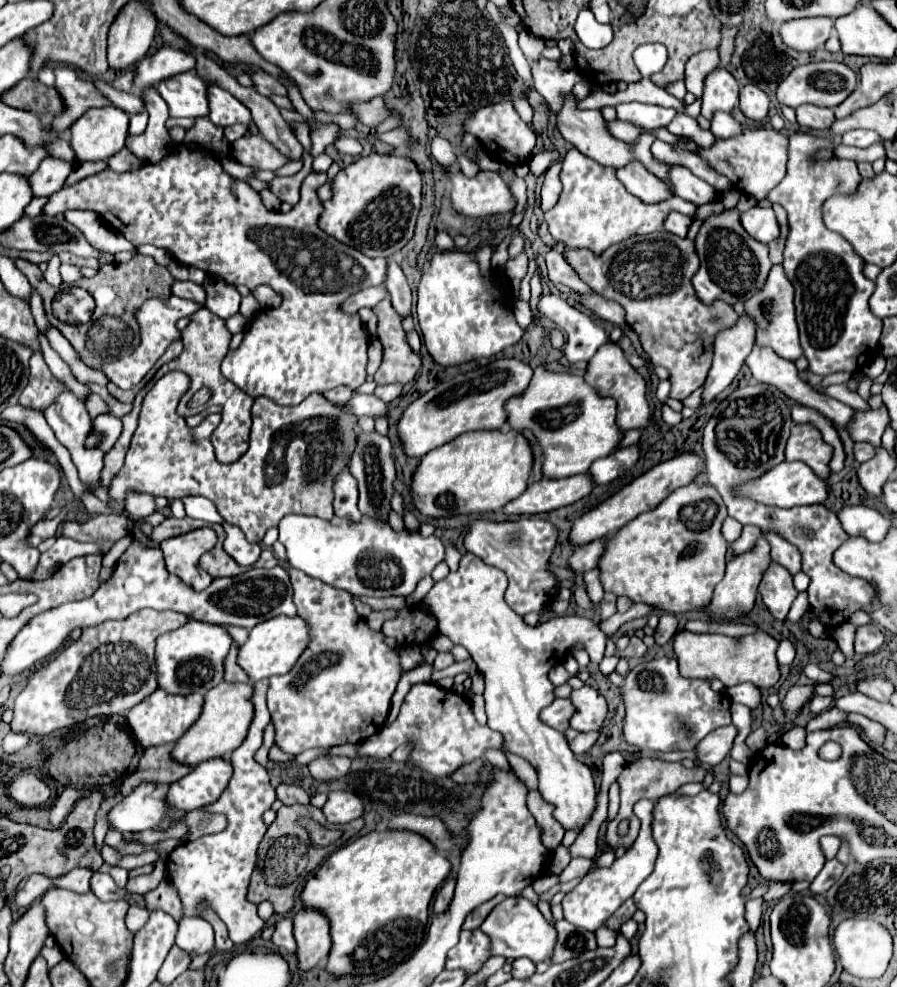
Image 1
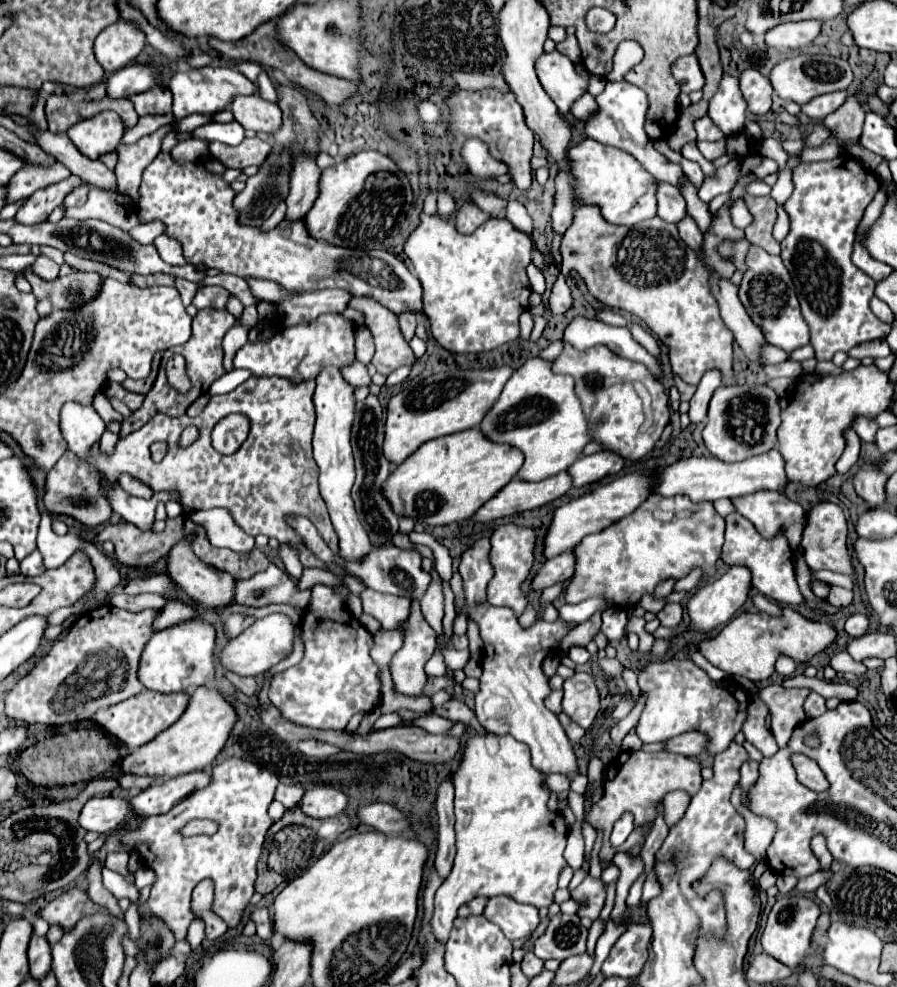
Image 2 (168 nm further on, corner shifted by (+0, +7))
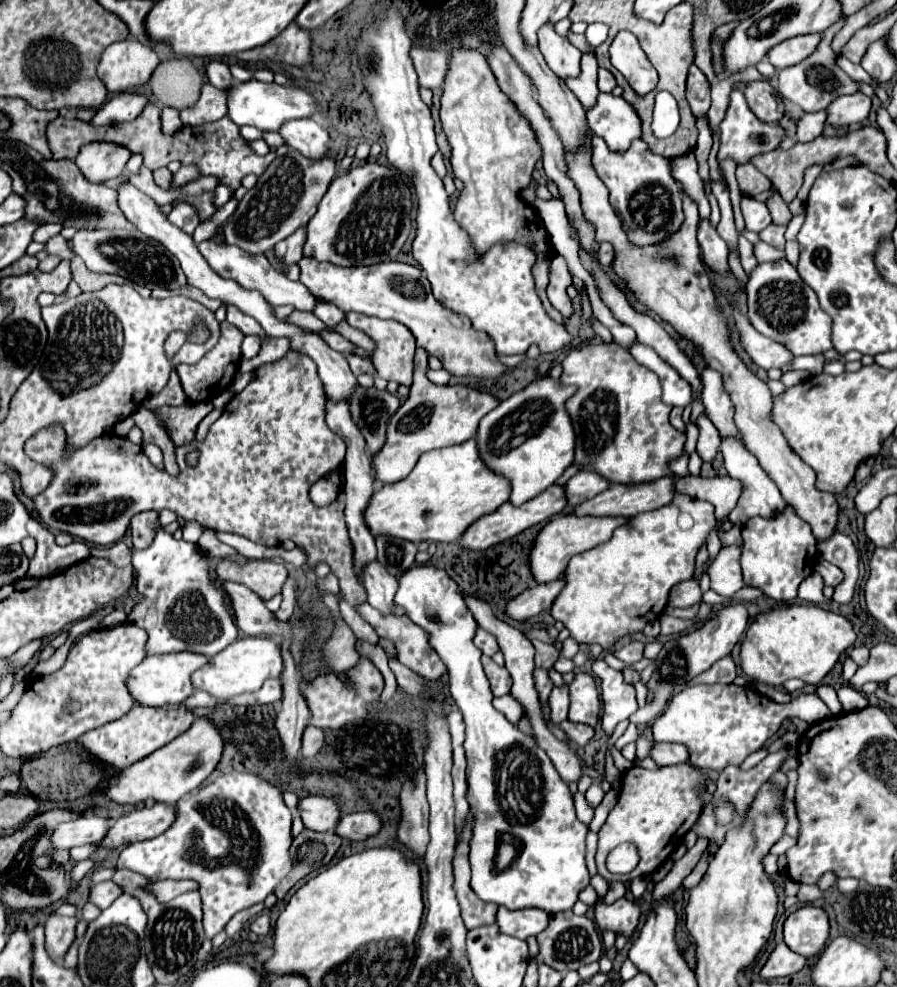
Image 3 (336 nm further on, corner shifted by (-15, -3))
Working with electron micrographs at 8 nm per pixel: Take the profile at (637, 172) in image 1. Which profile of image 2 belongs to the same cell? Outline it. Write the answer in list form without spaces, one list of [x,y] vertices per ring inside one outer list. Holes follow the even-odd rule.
[[[656,181],[656,199],[658,199],[658,217],[676,223],[680,217],[686,215],[686,201],[680,195],[676,185],[670,185],[666,181]]]

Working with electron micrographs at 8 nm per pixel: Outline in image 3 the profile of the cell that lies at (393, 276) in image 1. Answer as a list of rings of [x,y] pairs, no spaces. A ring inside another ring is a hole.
[[[417,349],[411,393],[397,409],[397,413],[389,419],[387,439],[381,451],[371,457],[371,469],[375,473],[375,481],[383,485],[401,481],[405,475],[409,475],[423,453],[451,447],[475,437],[481,417],[499,405],[495,397],[479,393],[477,389],[465,385],[435,385],[425,377],[427,369],[429,369],[427,353],[423,349]]]

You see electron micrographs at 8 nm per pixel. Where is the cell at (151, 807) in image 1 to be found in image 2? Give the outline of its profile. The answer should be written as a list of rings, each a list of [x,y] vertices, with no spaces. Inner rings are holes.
[[[94,797],[84,805],[84,809],[80,813],[80,825],[86,831],[112,833],[120,825],[126,823],[130,813],[132,813],[132,807],[130,807],[128,799]]]

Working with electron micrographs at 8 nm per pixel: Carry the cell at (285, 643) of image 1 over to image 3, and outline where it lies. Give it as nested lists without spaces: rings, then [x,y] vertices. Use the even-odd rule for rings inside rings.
[[[243,637],[243,639],[237,639],[235,643],[231,643],[227,649],[223,649],[215,657],[211,657],[207,665],[203,665],[199,671],[193,673],[191,681],[197,691],[207,691],[217,701],[227,701],[235,695],[243,695],[243,693],[261,689],[263,681],[281,675],[281,671],[283,671],[281,667],[283,667],[281,651],[273,639]]]

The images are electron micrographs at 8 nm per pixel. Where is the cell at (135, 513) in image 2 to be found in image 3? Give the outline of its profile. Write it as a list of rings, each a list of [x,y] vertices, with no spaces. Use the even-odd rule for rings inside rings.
[[[159,529],[147,549],[131,553],[131,563],[137,573],[141,599],[127,613],[127,623],[147,631],[147,655],[189,651],[213,657],[239,637],[227,605],[227,593],[221,583],[211,577],[211,565],[197,544],[176,540],[172,534]]]

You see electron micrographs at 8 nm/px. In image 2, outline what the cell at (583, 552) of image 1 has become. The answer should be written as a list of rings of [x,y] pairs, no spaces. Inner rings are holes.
[[[566,551],[562,555],[558,555],[558,557],[552,557],[538,571],[538,575],[534,579],[534,589],[544,589],[548,585],[568,581],[574,575],[574,569],[576,569],[574,551]]]

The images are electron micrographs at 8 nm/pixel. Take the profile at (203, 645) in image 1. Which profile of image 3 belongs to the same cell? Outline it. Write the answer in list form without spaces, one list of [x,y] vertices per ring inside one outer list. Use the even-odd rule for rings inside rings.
[[[185,651],[171,655],[149,655],[135,669],[131,669],[129,677],[125,679],[125,685],[137,705],[147,705],[147,707],[179,705],[193,693],[191,675],[195,673],[195,669],[203,667],[203,663],[207,663],[207,657]]]

